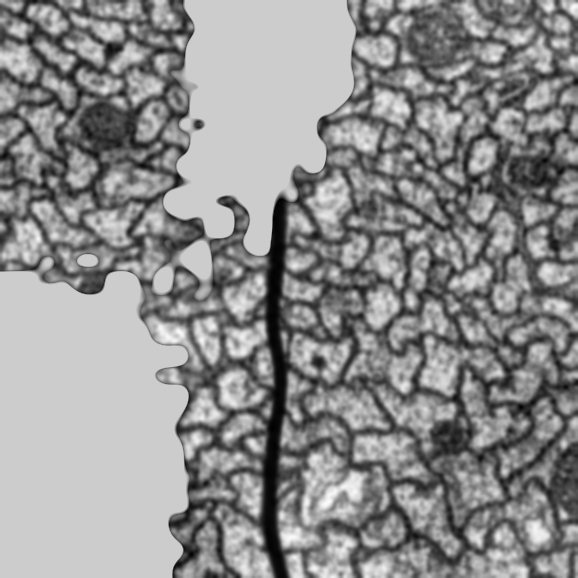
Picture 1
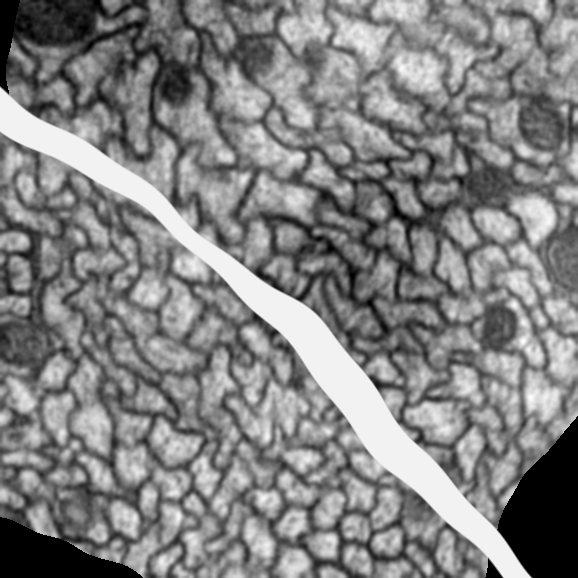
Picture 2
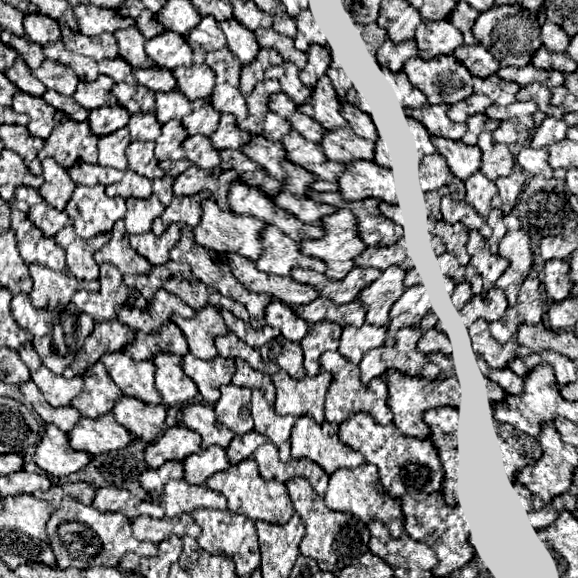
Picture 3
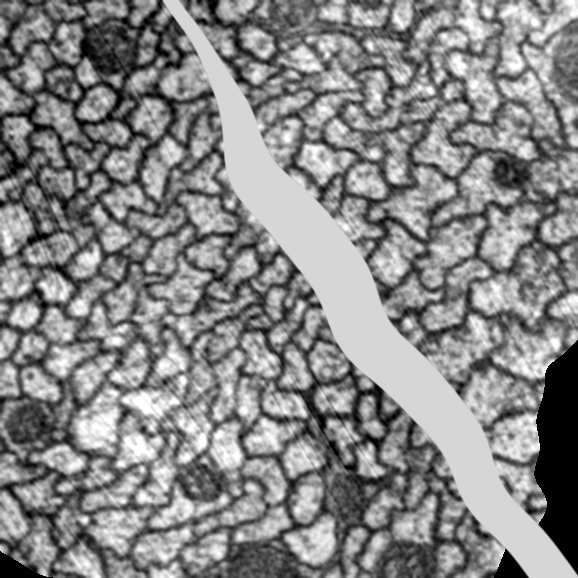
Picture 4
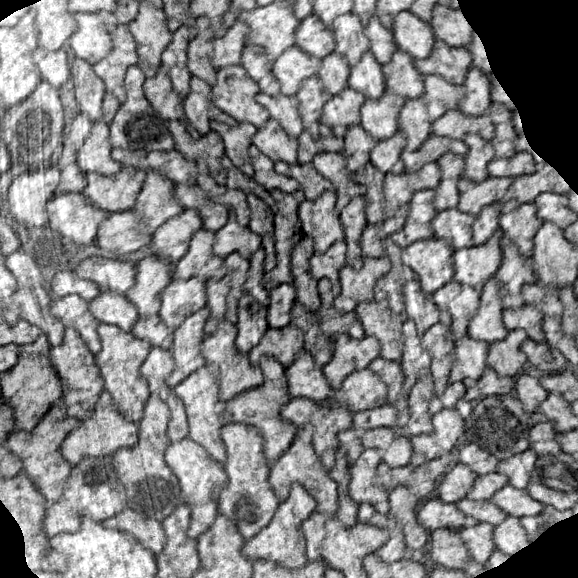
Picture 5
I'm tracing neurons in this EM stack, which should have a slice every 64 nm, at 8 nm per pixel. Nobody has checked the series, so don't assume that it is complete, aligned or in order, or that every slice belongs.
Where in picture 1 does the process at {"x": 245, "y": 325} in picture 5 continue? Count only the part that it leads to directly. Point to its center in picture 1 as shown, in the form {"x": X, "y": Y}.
{"x": 300, "y": 317}

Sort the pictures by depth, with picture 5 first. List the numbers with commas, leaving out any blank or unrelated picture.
5, 3, 2, 4, 1

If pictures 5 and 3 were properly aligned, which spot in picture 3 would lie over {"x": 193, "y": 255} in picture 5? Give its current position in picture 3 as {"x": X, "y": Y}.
{"x": 200, "y": 376}

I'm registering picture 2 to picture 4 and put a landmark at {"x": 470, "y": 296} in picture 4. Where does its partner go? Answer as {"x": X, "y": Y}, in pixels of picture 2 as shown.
{"x": 305, "y": 125}

